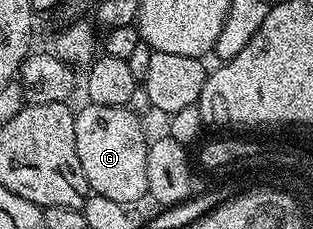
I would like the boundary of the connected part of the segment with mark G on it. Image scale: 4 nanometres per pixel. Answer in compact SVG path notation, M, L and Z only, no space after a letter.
M88 103L87 108L75 112L75 145L77 158L81 158L81 170L87 179L88 189L94 195L113 198L113 202L135 204L147 191L147 146L148 137L143 137L143 128L139 120L130 111L130 107L110 108Z

